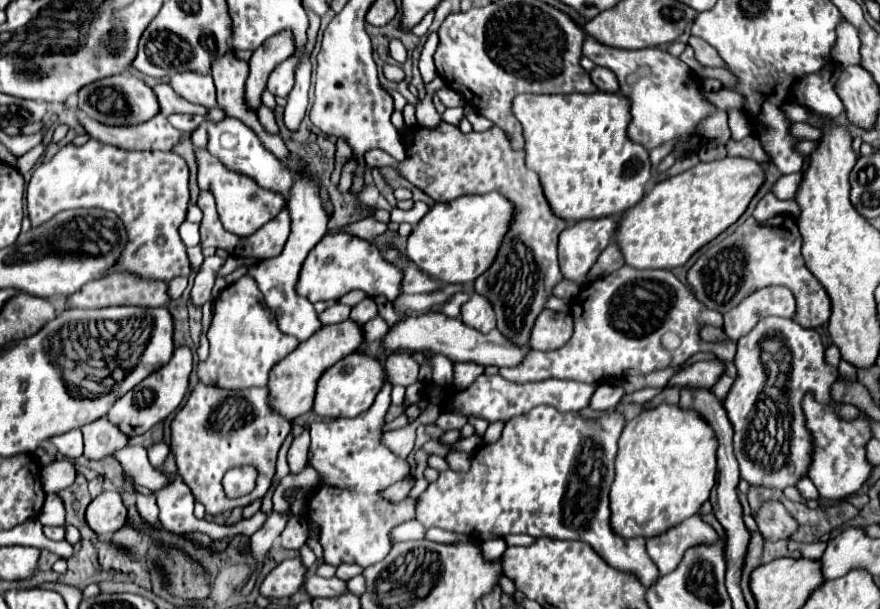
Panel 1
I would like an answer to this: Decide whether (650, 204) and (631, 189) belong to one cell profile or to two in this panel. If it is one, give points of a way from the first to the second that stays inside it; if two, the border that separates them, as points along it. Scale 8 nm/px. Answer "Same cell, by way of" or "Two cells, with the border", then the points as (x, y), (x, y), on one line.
Two cells, with the border (618, 218), (626, 210), (629, 210), (642, 200), (648, 186), (651, 184)

